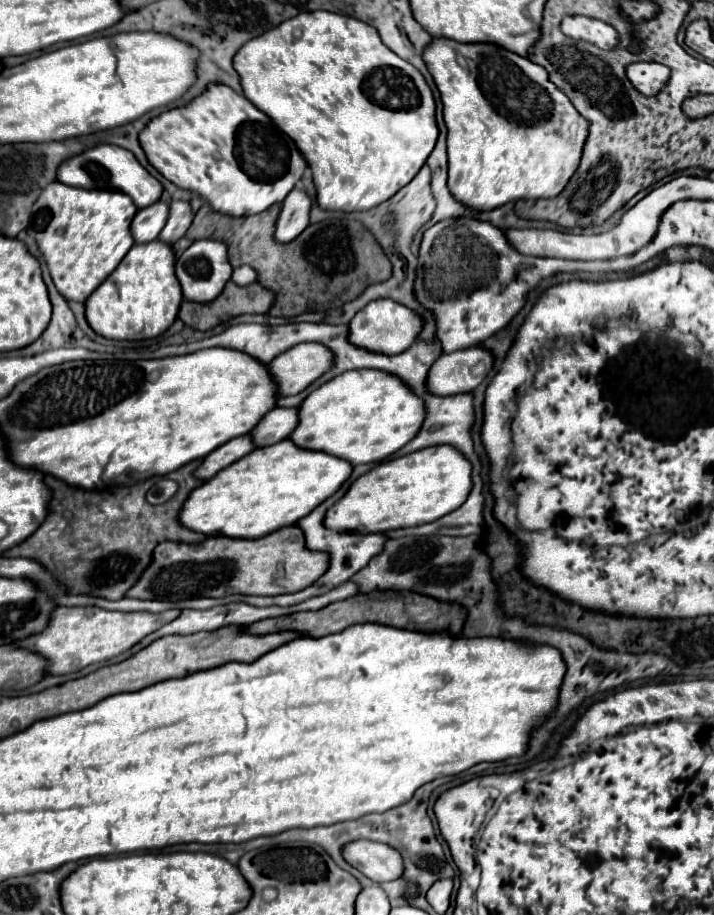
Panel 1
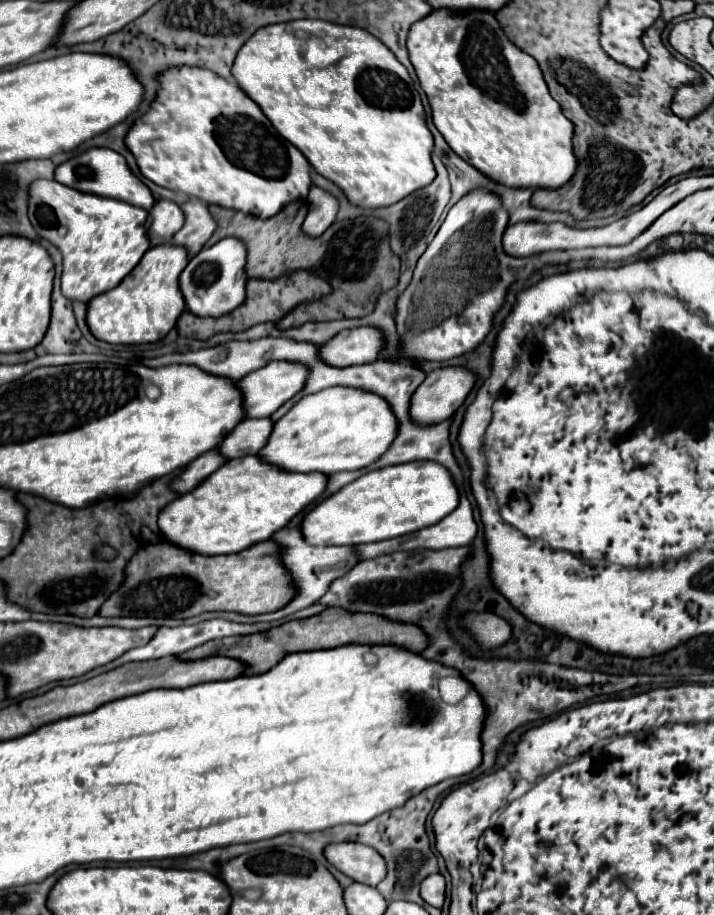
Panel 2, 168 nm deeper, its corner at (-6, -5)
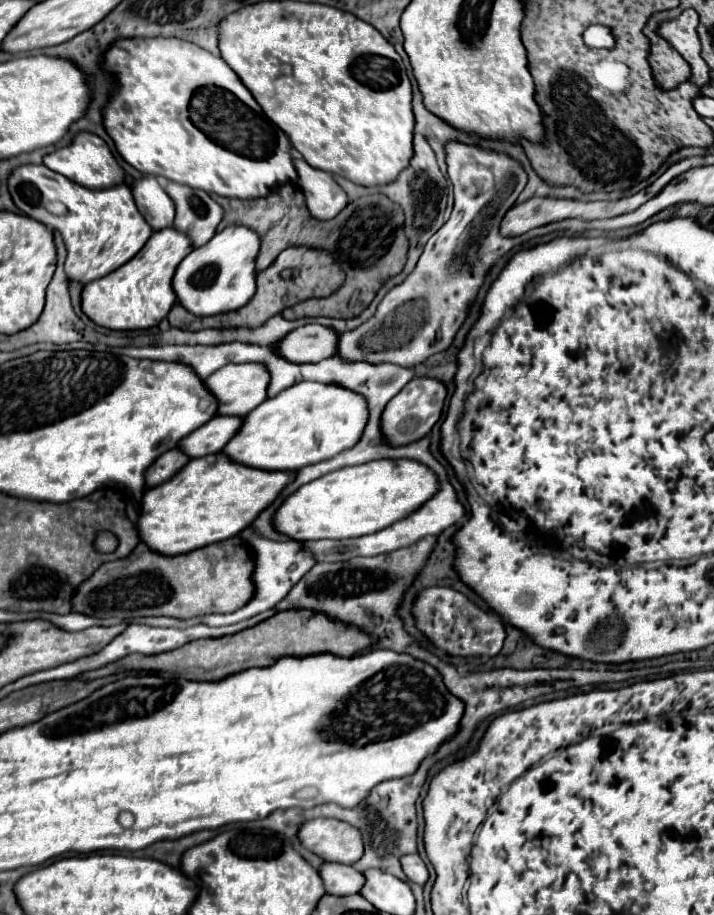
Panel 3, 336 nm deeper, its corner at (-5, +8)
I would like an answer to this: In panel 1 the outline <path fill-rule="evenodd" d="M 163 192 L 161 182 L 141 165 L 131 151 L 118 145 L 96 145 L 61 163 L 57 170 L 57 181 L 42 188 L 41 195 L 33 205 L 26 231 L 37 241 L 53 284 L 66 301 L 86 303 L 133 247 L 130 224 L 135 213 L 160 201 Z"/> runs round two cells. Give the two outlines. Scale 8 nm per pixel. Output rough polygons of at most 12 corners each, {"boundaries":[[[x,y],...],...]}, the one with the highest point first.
{"boundaries":[[[102,144],[68,158],[57,181],[119,191],[137,210],[164,187],[131,151]],[[42,188],[26,231],[85,304],[133,247],[119,191]]]}

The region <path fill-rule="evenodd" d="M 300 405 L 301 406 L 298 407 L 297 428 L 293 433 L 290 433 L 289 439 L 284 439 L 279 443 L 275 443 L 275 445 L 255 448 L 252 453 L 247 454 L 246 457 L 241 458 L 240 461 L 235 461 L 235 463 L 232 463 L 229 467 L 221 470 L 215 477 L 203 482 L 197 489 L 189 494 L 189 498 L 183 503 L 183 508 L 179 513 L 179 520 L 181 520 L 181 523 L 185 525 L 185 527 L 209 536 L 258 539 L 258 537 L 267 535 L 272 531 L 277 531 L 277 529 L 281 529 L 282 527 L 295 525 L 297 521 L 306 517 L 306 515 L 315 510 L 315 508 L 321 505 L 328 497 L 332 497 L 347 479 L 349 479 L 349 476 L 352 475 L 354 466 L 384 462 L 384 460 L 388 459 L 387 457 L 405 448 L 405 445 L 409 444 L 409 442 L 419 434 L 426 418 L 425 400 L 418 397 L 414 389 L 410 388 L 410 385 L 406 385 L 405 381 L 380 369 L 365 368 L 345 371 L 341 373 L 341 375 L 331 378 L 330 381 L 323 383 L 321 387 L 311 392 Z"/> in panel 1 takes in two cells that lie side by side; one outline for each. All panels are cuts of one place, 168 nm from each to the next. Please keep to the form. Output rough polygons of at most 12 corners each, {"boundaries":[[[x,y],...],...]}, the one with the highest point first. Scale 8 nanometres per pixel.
{"boundaries":[[[353,369],[298,407],[289,440],[352,466],[419,434],[425,400]],[[284,439],[203,482],[179,520],[258,539],[349,479],[341,457]]]}

